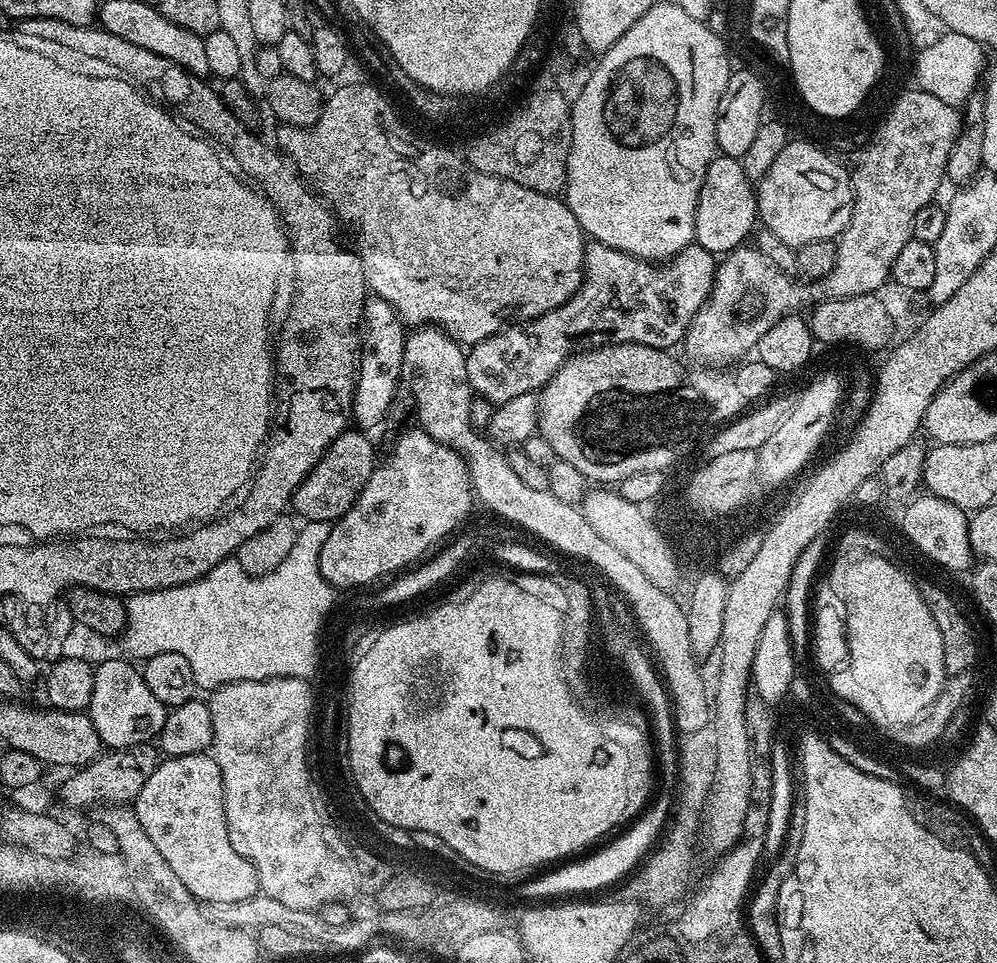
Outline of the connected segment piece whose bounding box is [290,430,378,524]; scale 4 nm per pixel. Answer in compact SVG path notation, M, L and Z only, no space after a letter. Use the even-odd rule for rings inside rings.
M346 430L322 454L322 458L304 476L304 481L296 488L290 505L291 511L296 511L304 522L322 522L328 524L342 518L350 506L362 494L362 486L370 478L370 474L378 467L376 452L367 440L365 433L360 430Z

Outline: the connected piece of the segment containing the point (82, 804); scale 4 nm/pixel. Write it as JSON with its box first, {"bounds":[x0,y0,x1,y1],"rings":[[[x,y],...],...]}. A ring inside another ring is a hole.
{"bounds":[62,743,158,809],"rings":[[[151,743],[136,744],[133,748],[113,748],[97,756],[92,763],[73,771],[62,786],[62,798],[72,808],[95,809],[114,804],[131,805],[146,786],[158,763],[158,752]]]}

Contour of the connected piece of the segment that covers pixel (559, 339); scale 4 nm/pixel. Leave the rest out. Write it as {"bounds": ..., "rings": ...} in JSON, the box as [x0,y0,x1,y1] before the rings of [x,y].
{"bounds":[466,242,718,406],"rings":[[[592,242],[585,247],[584,263],[584,280],[580,288],[562,306],[532,320],[509,323],[502,331],[467,349],[466,374],[468,385],[475,395],[493,406],[499,406],[510,402],[510,398],[518,398],[518,394],[536,392],[544,387],[577,349],[601,348],[620,343],[641,343],[642,346],[674,349],[675,344],[677,347],[683,341],[685,332],[692,327],[692,319],[700,307],[708,301],[718,260],[713,253],[695,242],[671,260],[660,263],[639,260],[622,250]]]}

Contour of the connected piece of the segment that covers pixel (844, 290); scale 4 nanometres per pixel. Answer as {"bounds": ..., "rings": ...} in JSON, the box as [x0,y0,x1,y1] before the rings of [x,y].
{"bounds":[822,90,962,299],"rings":[[[904,90],[895,97],[883,135],[879,137],[878,143],[871,150],[871,156],[856,177],[857,196],[852,200],[852,217],[843,238],[836,240],[834,270],[830,270],[830,274],[826,274],[822,281],[823,295],[829,299],[867,296],[880,290],[876,288],[882,287],[884,283],[887,285],[892,275],[894,258],[898,258],[902,246],[906,246],[906,242],[912,239],[914,214],[918,214],[922,206],[937,199],[940,179],[945,179],[950,152],[960,136],[962,112],[957,105],[942,102],[942,98],[934,98],[934,94],[923,90],[915,91]]]}

